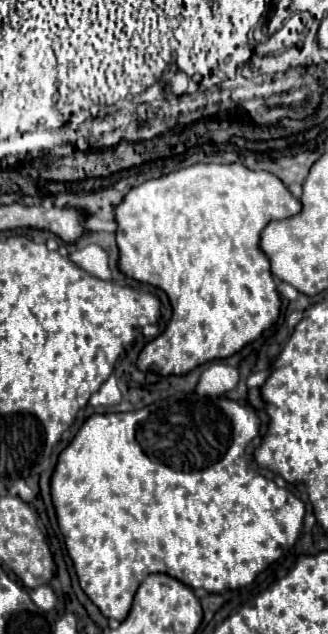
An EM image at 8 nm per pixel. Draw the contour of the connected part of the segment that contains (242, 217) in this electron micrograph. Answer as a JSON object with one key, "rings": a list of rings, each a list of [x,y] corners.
{"rings":[[[197,163],[133,187],[123,197],[123,203],[115,207],[119,269],[127,277],[163,289],[177,311],[177,317],[171,317],[163,335],[143,347],[137,367],[159,375],[185,375],[197,365],[237,353],[269,329],[279,317],[281,299],[269,271],[269,261],[259,249],[259,233],[269,221],[287,219],[299,211],[299,199],[289,193],[281,179],[267,171],[251,171],[241,163]]]}

